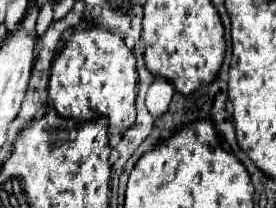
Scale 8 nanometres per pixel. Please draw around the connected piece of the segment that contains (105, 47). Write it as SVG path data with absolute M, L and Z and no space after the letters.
M77 28L57 54L51 78L49 100L53 108L67 118L93 120L105 116L109 120L109 134L125 132L135 124L135 90L137 70L135 56L125 46L123 38L105 28Z

